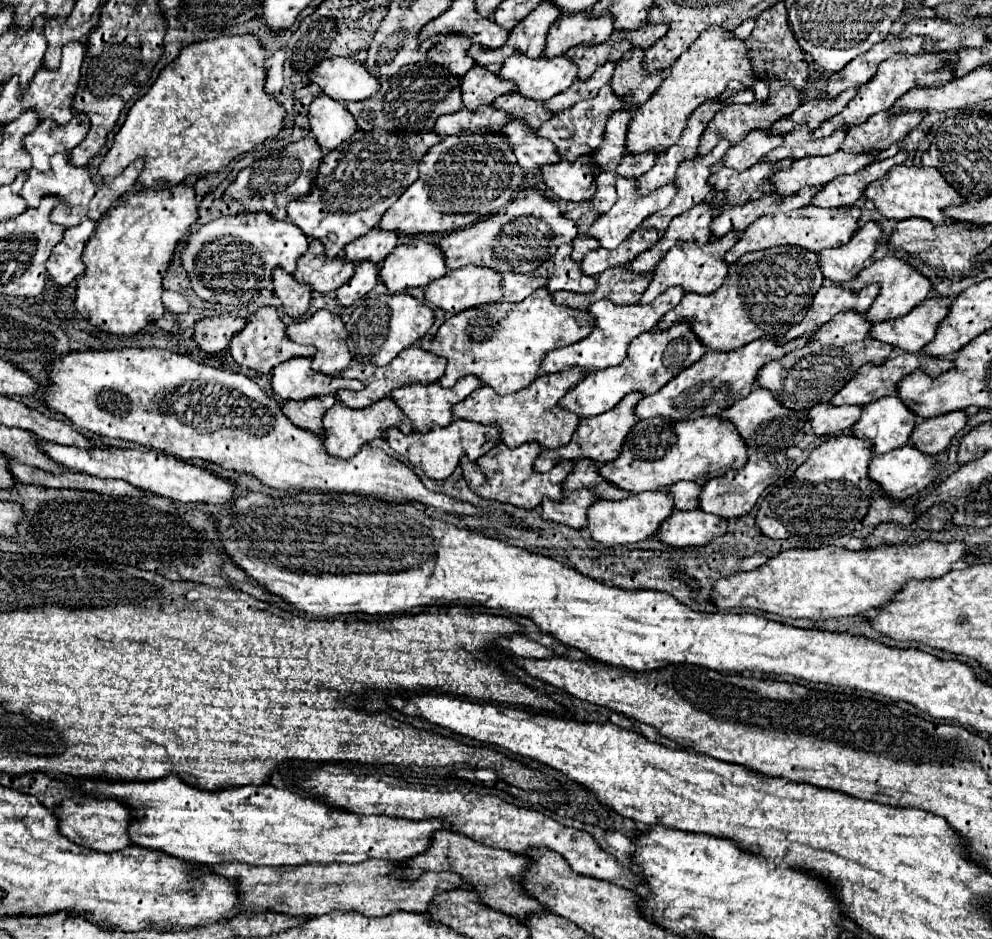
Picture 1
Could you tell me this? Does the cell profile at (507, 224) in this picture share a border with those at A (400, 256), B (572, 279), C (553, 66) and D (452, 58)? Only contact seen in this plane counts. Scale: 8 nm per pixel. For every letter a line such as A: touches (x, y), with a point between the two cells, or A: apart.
A: touches (443, 256)
B: touches (557, 247)
C: apart
D: apart

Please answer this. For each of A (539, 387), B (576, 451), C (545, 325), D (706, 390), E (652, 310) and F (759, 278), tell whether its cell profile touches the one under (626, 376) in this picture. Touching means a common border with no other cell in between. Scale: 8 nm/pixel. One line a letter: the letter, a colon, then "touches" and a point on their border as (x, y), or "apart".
A: touches (565, 395)
B: touches (614, 406)
C: apart
D: touches (677, 375)
E: touches (624, 356)
F: touches (689, 326)

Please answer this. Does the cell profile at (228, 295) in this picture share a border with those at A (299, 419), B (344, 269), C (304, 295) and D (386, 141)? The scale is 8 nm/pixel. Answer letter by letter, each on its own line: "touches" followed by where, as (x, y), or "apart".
A: apart
B: touches (300, 256)
C: touches (281, 268)
D: touches (299, 228)

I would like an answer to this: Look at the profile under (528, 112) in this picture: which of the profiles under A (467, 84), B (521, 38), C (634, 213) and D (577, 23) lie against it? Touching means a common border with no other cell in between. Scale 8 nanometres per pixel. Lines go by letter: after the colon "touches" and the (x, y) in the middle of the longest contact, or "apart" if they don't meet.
A: touches (502, 94)
B: apart
C: apart
D: apart

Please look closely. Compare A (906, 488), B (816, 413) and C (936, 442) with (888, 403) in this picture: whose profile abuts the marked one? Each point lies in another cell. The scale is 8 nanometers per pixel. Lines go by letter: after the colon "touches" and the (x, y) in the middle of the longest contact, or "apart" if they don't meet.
A: touches (890, 450)
B: touches (858, 418)
C: touches (912, 430)

